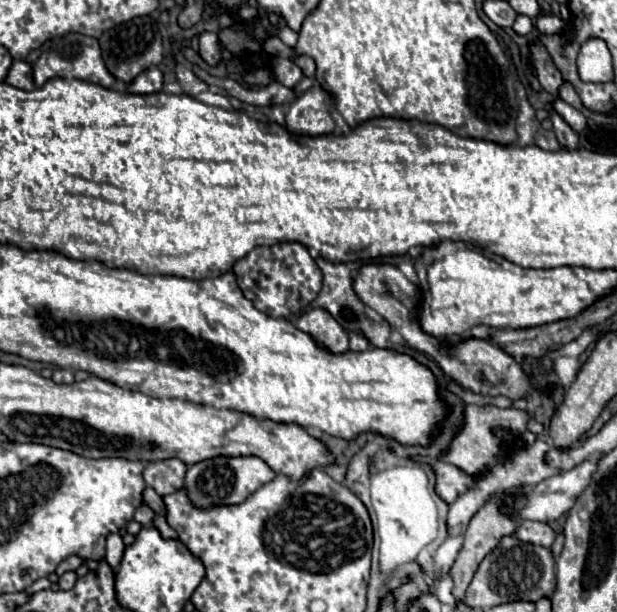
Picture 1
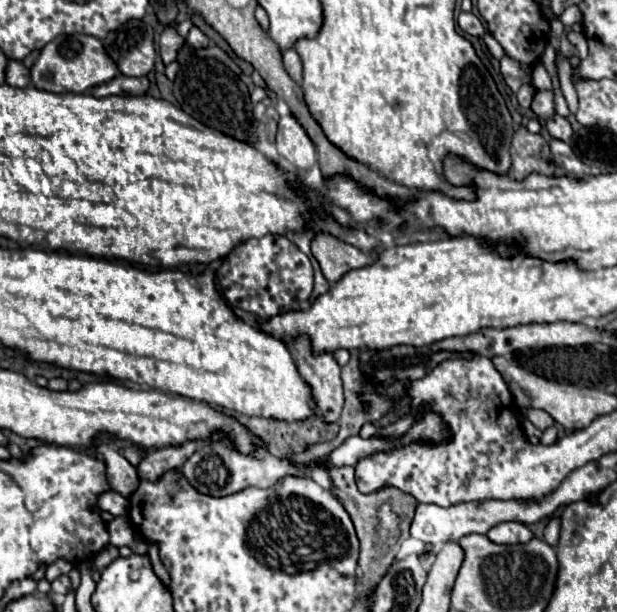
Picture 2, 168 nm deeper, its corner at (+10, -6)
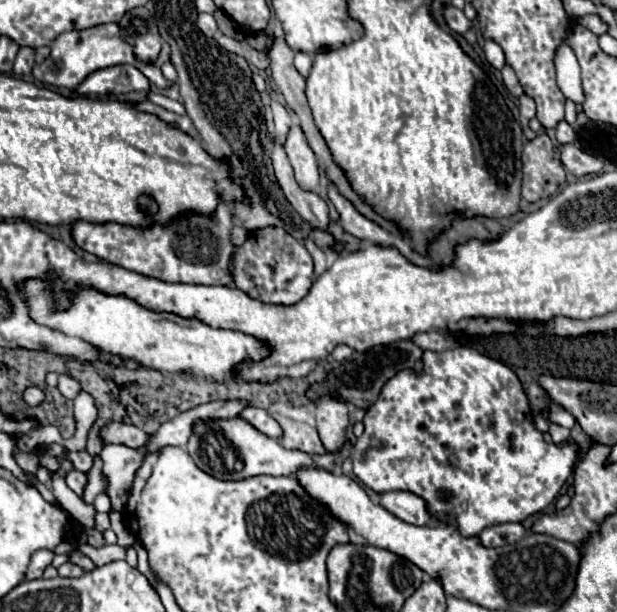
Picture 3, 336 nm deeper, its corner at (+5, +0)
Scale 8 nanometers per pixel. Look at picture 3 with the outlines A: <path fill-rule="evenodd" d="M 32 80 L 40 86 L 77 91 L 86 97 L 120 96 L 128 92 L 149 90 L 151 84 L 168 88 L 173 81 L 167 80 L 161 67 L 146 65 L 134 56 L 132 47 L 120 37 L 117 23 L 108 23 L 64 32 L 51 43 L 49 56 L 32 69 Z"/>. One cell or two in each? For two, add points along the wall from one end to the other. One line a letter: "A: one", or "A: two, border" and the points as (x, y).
A: two, border (151, 83), (135, 65), (120, 63), (96, 69), (76, 89)

